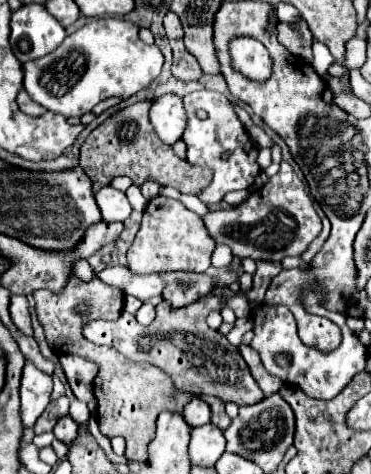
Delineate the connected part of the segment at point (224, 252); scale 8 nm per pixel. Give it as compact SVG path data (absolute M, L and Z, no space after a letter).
M217 244L215 252L213 252L213 258L211 258L211 266L213 268L227 268L233 260L233 254L231 254L231 248L225 246L225 244Z

